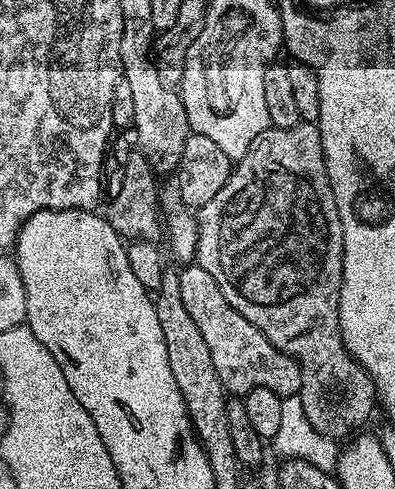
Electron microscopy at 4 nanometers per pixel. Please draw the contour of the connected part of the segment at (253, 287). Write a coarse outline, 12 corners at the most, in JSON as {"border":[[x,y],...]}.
{"border":[[313,122],[197,211],[196,265],[297,360],[343,440],[376,391],[340,332],[344,236]]}

